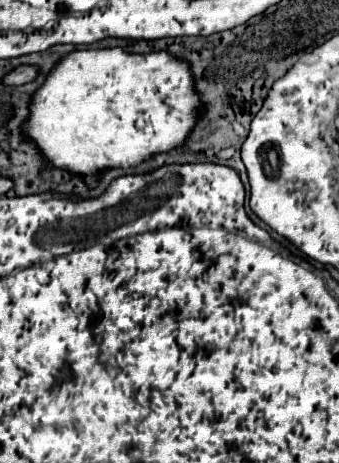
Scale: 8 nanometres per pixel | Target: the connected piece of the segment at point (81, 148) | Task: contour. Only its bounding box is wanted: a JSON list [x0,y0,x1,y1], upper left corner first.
[25,47,199,185]

